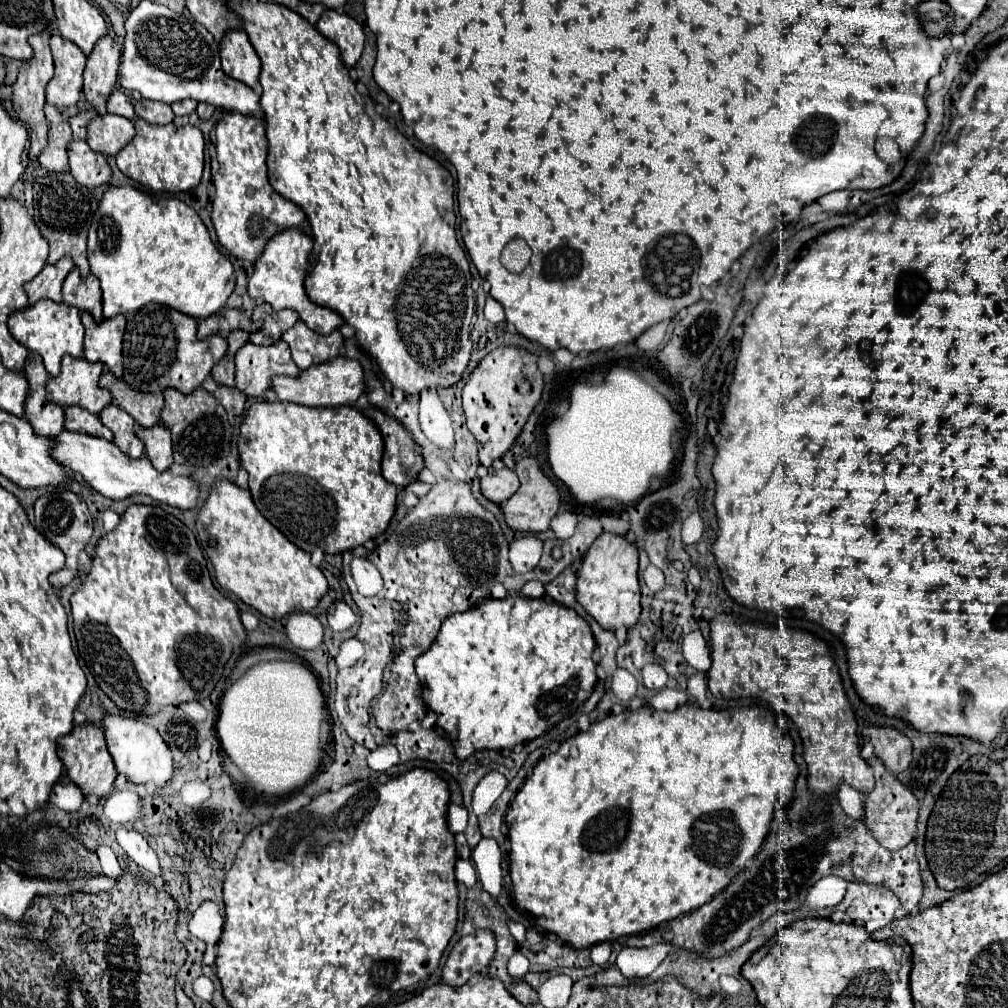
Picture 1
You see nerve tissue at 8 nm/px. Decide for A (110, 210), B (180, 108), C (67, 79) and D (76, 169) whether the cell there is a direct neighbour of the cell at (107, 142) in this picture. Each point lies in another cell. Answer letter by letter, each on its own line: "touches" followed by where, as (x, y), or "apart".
A: apart
B: apart
C: apart
D: touches (94, 150)

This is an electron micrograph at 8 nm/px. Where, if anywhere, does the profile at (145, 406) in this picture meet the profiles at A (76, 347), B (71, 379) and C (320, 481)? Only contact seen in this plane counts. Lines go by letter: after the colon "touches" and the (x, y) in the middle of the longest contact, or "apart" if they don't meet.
A: apart
B: touches (110, 395)
C: apart

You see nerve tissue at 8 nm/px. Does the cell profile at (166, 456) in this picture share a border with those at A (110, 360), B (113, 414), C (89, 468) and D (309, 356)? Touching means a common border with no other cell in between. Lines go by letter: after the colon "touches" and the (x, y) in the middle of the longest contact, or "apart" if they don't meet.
A: apart
B: touches (140, 440)
C: touches (152, 465)
D: apart

